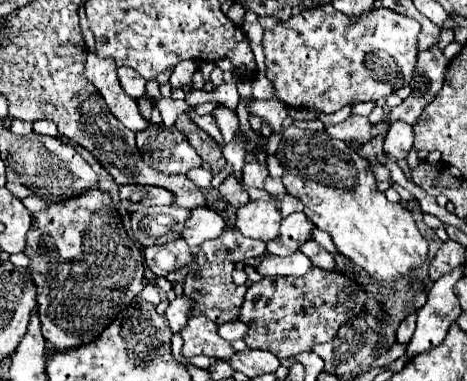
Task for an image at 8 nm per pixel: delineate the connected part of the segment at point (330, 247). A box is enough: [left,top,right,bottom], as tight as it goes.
[312,228,338,255]

